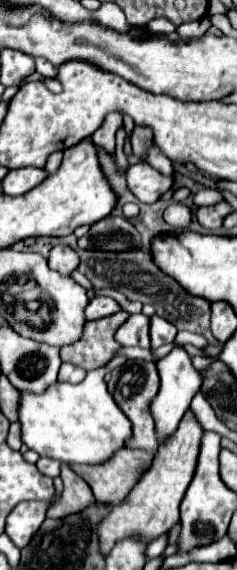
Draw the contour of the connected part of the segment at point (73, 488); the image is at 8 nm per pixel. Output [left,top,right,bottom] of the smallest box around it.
[47,465,97,519]

